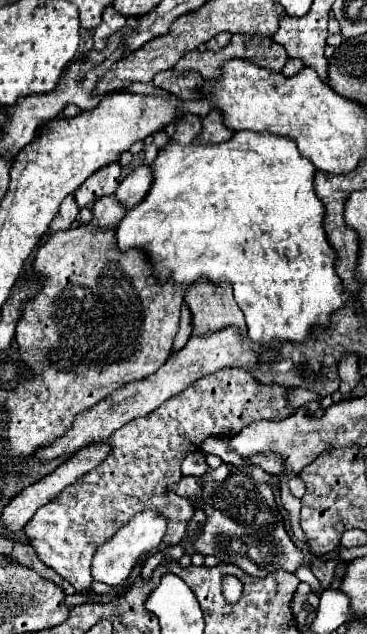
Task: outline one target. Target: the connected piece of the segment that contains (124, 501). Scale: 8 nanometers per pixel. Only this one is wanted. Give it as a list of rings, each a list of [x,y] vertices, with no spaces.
[[[226,368],[216,374],[208,374],[200,380],[196,380],[190,388],[182,390],[174,398],[166,400],[162,406],[158,406],[154,412],[150,412],[144,418],[136,418],[128,424],[124,424],[120,430],[116,430],[110,440],[102,440],[100,444],[110,446],[110,454],[106,460],[84,474],[78,482],[70,484],[62,494],[58,494],[54,500],[50,500],[46,506],[38,508],[36,514],[30,518],[26,524],[26,536],[28,544],[36,550],[38,558],[58,572],[64,580],[68,580],[76,592],[86,592],[90,590],[92,584],[92,574],[90,574],[90,564],[92,556],[98,548],[98,544],[104,544],[118,528],[122,528],[134,514],[144,512],[146,508],[156,508],[156,512],[162,512],[168,518],[168,530],[164,536],[164,542],[168,546],[178,544],[180,538],[186,534],[186,524],[192,520],[192,504],[188,498],[178,496],[174,490],[168,490],[172,484],[176,484],[182,478],[180,464],[182,460],[198,452],[202,448],[202,442],[210,436],[236,436],[242,428],[250,426],[256,420],[276,420],[276,418],[286,418],[292,410],[288,408],[286,400],[288,388],[278,386],[278,384],[262,384],[258,382],[248,370],[244,368]]]

